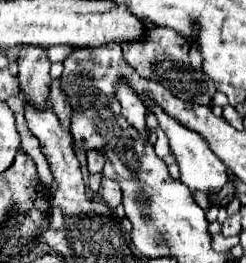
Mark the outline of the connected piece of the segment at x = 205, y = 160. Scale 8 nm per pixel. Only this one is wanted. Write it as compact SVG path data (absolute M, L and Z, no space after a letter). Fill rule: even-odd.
M155 110L153 112L159 120L159 128L167 134L169 138L169 148L179 164L179 172L181 172L181 182L189 188L189 190L201 190L205 194L209 192L219 192L225 184L227 184L227 176L225 176L225 166L223 162L211 152L211 148L207 146L207 140L197 134L195 130L187 130L187 126L179 126L179 122L175 122L175 118L171 118L169 114L163 114L163 110Z

